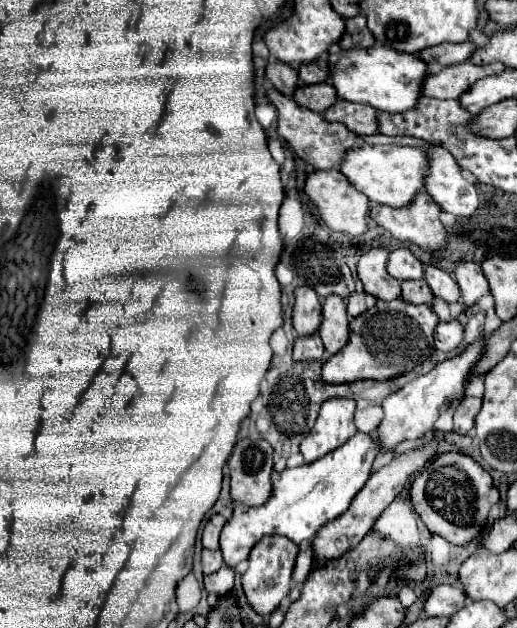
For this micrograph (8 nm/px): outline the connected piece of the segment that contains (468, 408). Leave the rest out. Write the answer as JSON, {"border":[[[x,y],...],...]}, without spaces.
{"border":[[[465,397],[455,409],[453,431],[461,433],[461,435],[469,433],[475,427],[475,417],[477,417],[479,409],[481,409],[481,399],[479,397]]]}

